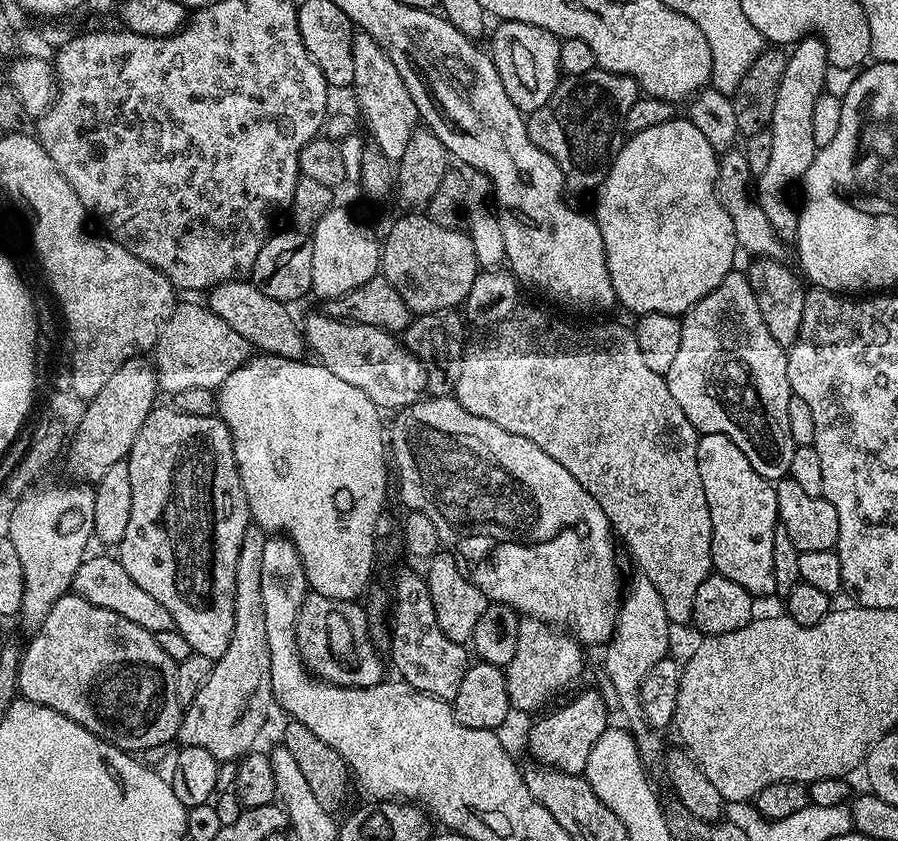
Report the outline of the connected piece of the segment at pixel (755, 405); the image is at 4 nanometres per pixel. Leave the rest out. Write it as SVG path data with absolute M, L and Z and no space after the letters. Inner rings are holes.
M743 271L729 272L710 294L683 313L682 343L678 346L678 355L666 373L670 386L670 394L674 394L674 402L682 406L682 414L690 418L697 433L726 434L742 454L762 474L773 482L788 476L790 461L794 458L797 444L790 438L790 421L786 415L786 406L790 406L792 387L786 374L788 365L787 351L774 342L770 330L766 330L766 322L762 322L762 310L758 310L758 298L754 298L754 290L750 286L747 275Z

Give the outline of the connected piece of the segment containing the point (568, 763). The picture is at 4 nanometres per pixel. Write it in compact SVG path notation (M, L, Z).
M584 692L573 698L569 704L553 710L544 716L528 732L528 752L537 765L556 768L566 774L581 775L586 766L586 758L590 758L590 750L594 750L594 742L602 738L602 734L610 727L608 708L604 700L596 692Z

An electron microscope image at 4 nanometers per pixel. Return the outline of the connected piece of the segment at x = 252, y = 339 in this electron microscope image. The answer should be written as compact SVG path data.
M247 279L217 284L207 293L207 296L208 309L218 314L218 318L222 318L226 326L238 330L238 334L242 334L242 338L246 338L246 342L253 349L269 356L281 356L291 360L301 359L302 332L298 324L292 321L292 316L288 313L289 305L285 301L270 299Z

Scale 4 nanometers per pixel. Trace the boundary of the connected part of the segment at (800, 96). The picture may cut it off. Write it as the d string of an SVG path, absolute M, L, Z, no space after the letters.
M809 34L791 45L785 62L785 74L778 86L770 131L773 136L773 150L766 170L758 177L760 208L770 218L770 226L785 242L795 241L798 234L800 214L797 205L788 201L788 191L792 184L799 185L803 181L806 170L810 170L810 162L814 162L818 151L814 142L813 115L818 98L825 95L826 70L828 69L828 51L824 41L815 34Z

